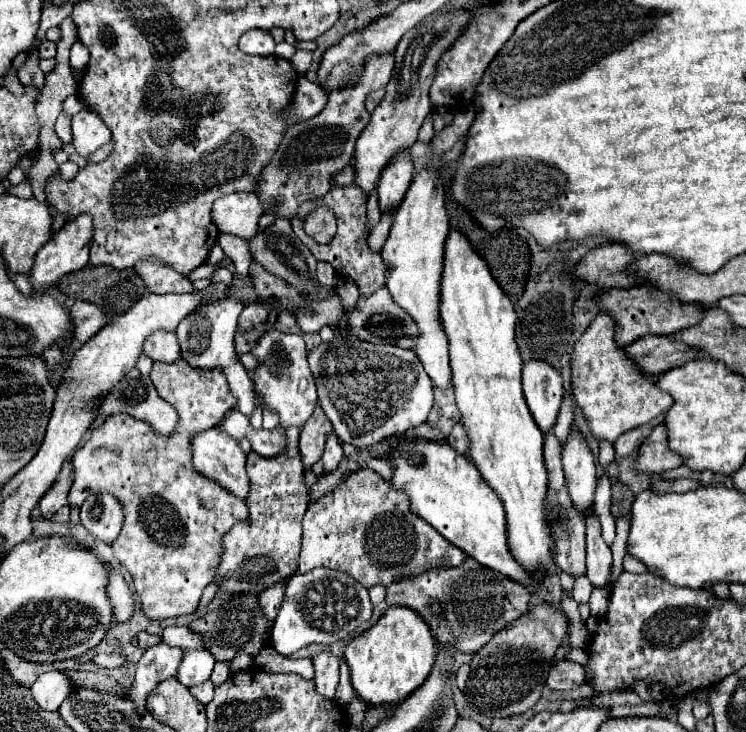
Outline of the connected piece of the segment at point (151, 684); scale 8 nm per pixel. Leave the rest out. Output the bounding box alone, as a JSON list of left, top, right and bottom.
[127,642,181,712]

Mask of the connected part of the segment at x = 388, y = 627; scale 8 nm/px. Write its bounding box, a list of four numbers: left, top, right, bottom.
[345,608,437,706]

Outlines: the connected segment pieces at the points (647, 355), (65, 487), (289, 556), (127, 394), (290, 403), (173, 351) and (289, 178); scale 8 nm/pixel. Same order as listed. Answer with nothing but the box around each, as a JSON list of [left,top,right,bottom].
[[625,334,701,376],[39,460,73,520],[217,430,307,592],[101,370,177,436],[249,328,317,426],[143,330,181,360],[259,52,395,218]]

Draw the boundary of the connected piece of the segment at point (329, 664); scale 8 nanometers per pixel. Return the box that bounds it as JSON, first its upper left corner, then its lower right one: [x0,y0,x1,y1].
[313,652,339,702]

